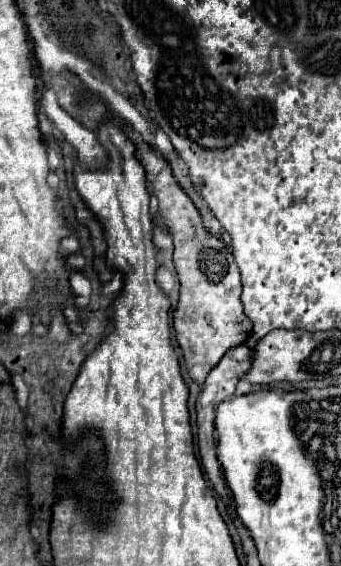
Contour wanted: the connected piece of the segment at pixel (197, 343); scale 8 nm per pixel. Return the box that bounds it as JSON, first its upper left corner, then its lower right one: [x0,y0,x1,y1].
[124,124,252,384]

